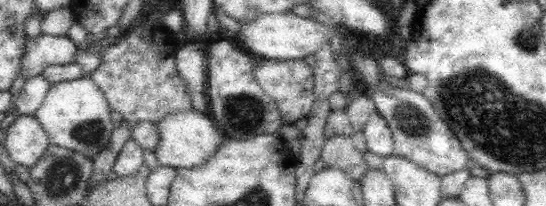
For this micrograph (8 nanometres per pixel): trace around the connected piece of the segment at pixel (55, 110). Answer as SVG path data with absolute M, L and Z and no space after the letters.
M85 76L77 80L52 84L43 105L33 116L40 122L51 145L78 152L94 161L112 136L114 126L111 111L103 92Z

